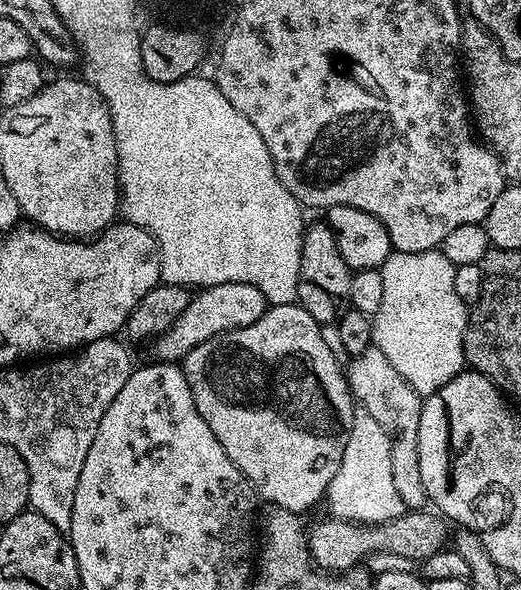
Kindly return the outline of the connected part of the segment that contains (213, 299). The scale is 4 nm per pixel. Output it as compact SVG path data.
M224 282L220 286L201 289L191 295L188 310L180 314L153 341L152 347L159 361L181 362L200 342L219 336L222 332L231 332L244 326L252 326L266 313L268 301L264 293L248 282Z

